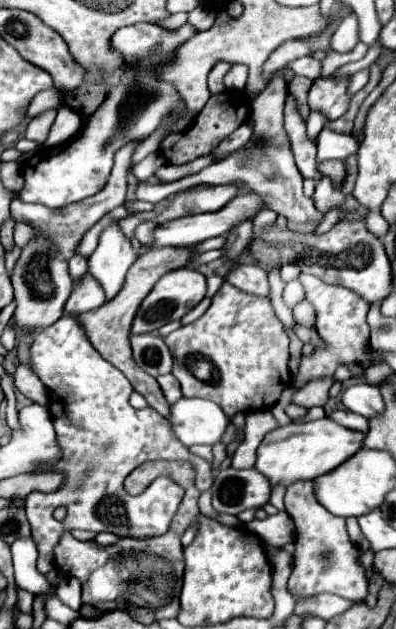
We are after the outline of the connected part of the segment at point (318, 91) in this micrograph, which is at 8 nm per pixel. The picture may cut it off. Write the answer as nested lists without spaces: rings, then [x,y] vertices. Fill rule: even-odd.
[[[332,76],[332,78],[318,78],[314,80],[308,104],[312,110],[322,112],[328,120],[338,120],[348,112],[352,96],[348,94],[348,76]]]

